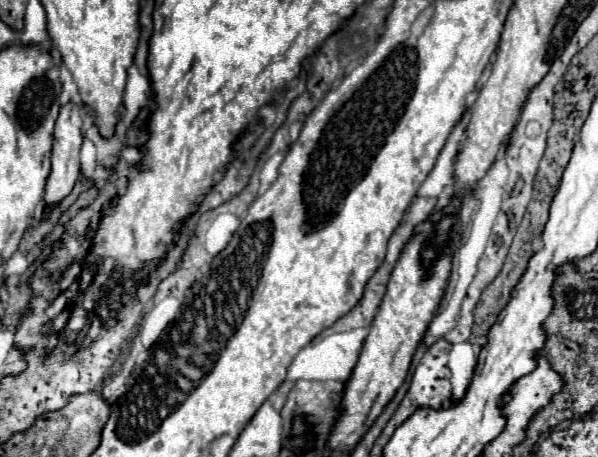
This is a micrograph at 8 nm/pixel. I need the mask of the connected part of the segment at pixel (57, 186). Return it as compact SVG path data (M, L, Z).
M73 102L61 108L55 124L55 140L51 148L51 174L45 184L45 214L49 214L65 196L71 194L75 182L79 180L79 148L81 148L81 108Z

